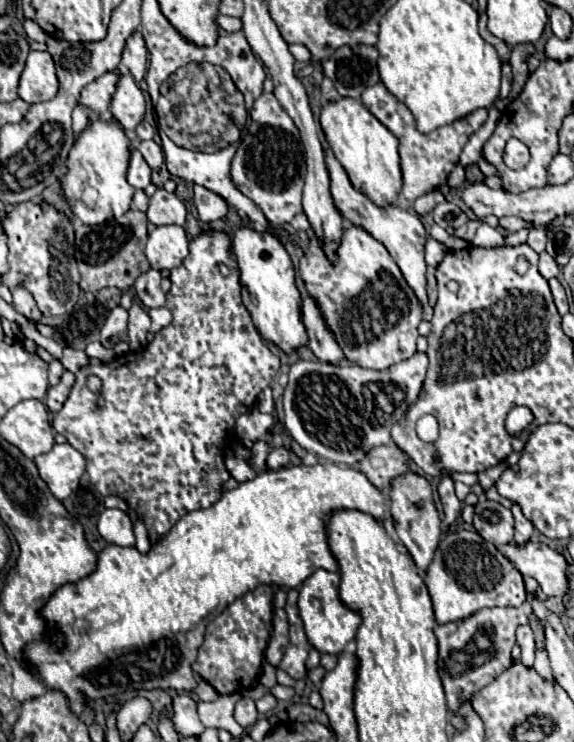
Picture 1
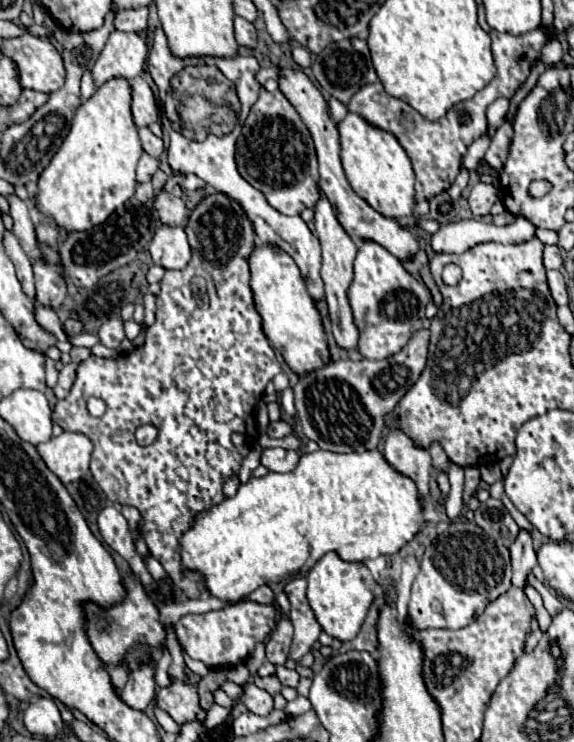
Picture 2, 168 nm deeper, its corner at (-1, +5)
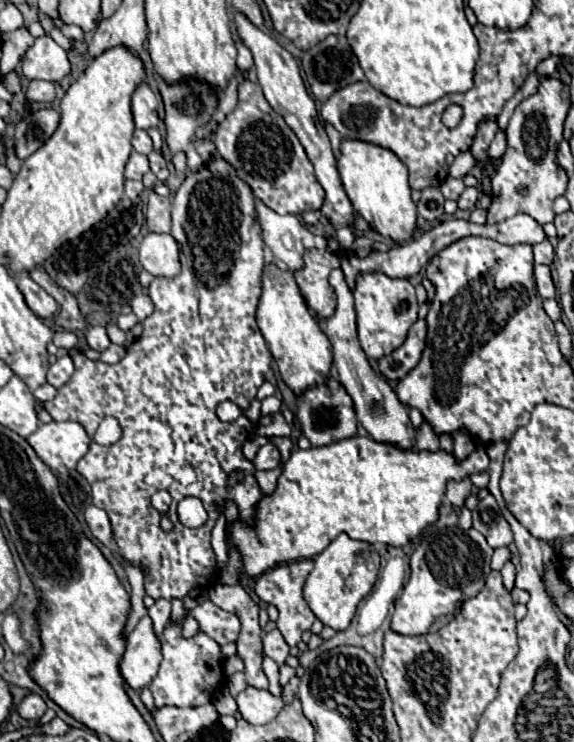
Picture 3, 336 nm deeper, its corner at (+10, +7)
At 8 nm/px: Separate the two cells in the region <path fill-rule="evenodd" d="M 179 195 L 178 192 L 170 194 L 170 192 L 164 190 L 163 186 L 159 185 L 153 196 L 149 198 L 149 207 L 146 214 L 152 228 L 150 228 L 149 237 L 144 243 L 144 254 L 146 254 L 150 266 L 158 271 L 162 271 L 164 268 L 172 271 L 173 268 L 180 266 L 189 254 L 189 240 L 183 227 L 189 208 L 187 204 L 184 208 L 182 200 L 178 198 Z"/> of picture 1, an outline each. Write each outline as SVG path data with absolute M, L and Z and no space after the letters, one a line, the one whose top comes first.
M159 185L153 196L149 198L149 207L146 211L150 226L178 225L186 222L188 206L184 208L182 200L178 198L178 192L170 194Z
M174 224L152 226L144 243L144 254L155 270L177 268L188 256L189 240L185 228Z

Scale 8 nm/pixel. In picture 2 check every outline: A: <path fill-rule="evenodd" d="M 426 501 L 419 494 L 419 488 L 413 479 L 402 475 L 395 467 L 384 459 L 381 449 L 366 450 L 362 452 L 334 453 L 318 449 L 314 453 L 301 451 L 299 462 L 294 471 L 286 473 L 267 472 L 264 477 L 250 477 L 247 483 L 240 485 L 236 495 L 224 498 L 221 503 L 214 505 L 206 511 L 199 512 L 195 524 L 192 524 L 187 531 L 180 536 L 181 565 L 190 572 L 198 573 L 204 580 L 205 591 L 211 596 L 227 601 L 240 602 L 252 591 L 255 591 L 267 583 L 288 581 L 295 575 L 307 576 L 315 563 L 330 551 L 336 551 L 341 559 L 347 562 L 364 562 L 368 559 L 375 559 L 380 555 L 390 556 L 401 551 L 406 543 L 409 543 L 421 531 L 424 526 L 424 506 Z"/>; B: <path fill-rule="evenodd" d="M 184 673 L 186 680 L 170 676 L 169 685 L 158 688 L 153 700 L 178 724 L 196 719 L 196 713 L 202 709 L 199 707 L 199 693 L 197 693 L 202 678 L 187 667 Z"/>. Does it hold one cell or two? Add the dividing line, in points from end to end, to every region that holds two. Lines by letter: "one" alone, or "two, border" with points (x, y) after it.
A: one
B: one

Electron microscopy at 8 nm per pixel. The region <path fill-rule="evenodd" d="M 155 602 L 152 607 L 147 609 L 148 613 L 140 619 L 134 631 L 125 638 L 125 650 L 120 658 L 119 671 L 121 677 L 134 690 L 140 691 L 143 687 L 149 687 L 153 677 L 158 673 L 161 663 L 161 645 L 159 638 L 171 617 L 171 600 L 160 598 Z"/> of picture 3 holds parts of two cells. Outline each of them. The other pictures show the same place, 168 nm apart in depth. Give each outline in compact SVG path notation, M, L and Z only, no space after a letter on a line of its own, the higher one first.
M160 598L155 602L152 607L147 609L147 615L152 620L154 634L160 638L171 617L171 600Z
M146 614L140 619L125 641L119 671L124 682L126 681L132 689L140 691L143 687L150 686L161 663L160 640L154 634L149 615Z

